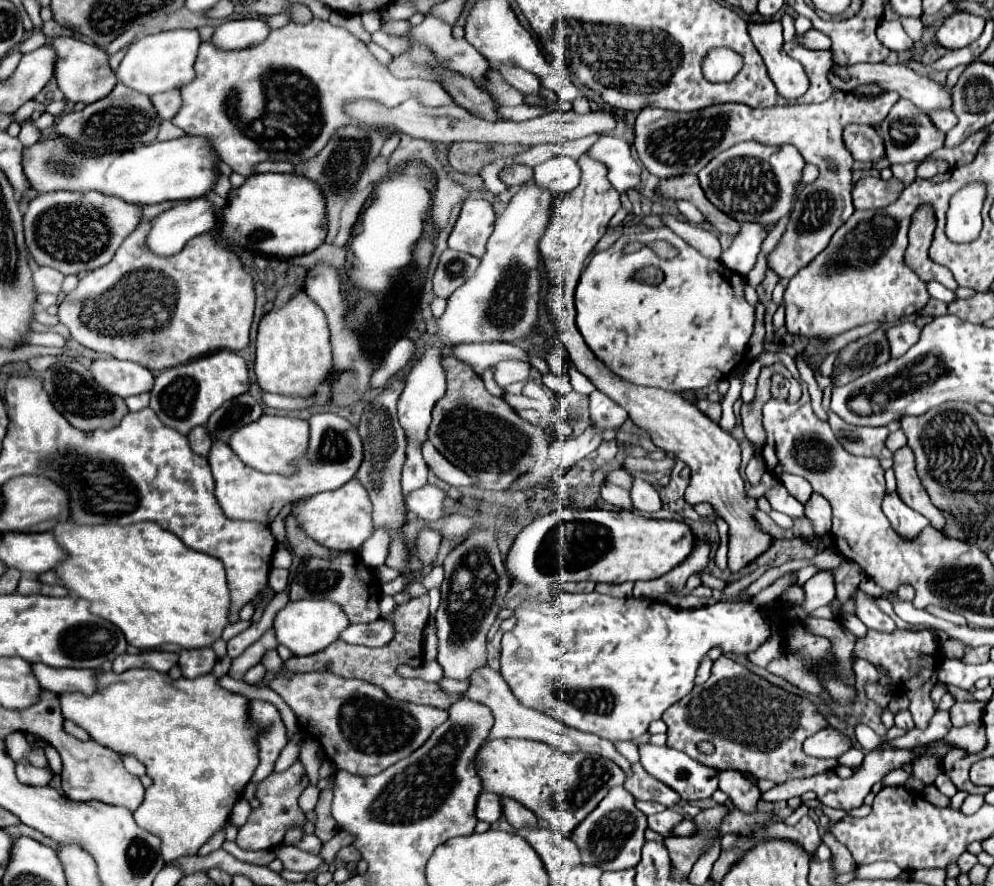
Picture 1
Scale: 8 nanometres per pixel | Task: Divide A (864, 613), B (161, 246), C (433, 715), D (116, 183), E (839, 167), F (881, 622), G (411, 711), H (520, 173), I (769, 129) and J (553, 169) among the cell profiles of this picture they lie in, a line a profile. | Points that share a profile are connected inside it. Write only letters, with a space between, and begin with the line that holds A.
A F
B
C G
D
E I
H
J

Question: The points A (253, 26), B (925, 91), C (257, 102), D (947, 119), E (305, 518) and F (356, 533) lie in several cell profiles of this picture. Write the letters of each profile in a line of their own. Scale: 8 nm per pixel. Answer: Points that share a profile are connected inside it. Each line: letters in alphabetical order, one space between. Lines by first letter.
A
B
C
D
E F

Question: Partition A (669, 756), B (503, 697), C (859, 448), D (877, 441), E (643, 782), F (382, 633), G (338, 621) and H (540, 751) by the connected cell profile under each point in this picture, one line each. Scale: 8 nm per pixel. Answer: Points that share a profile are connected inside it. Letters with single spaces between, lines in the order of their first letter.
A
B
C D
E
F
G
H

